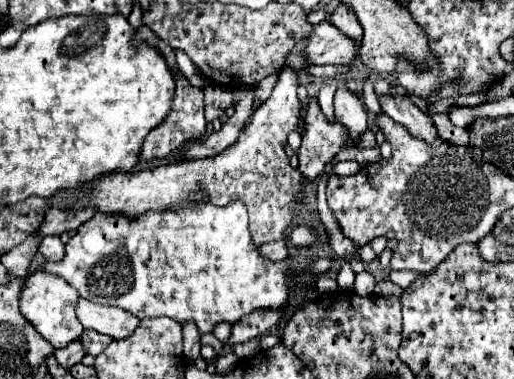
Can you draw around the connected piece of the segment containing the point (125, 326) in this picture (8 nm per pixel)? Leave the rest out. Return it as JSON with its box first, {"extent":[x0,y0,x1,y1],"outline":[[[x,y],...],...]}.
{"extent":[77,299,141,339],"outline":[[[79,299],[77,319],[85,329],[95,329],[99,333],[111,335],[113,339],[125,339],[137,329],[137,325],[141,325],[141,321],[125,309],[97,305],[87,299]]]}

